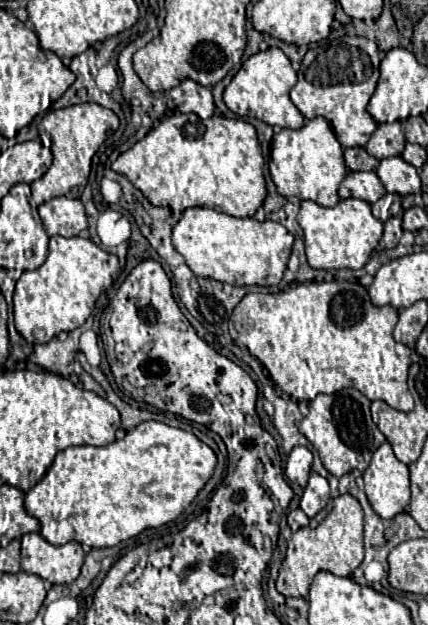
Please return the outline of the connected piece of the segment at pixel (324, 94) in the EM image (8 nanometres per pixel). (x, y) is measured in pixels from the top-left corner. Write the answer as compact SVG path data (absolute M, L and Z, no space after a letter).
M343 35L329 45L317 45L309 49L301 61L299 81L291 89L291 101L307 119L317 115L325 117L341 147L363 147L377 129L377 121L367 113L367 103L377 87L379 61L375 41L367 37Z

